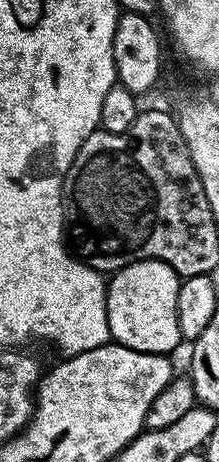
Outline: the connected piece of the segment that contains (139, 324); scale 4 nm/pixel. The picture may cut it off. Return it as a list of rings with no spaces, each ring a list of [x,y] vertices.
[[[137,261],[118,270],[109,278],[106,286],[106,314],[111,338],[132,351],[173,354],[173,349],[183,344],[180,323],[176,319],[176,295],[179,284],[178,272],[163,261]]]

